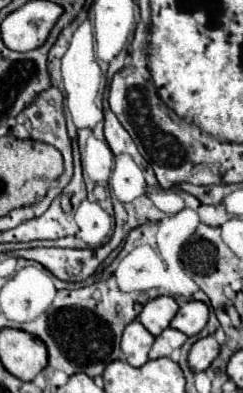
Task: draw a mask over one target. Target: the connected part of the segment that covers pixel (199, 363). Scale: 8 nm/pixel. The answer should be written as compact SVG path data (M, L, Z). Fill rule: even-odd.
M207 335L195 341L189 351L189 367L193 371L205 371L213 363L213 359L219 355L219 351L221 351L221 345L217 343L215 335Z

